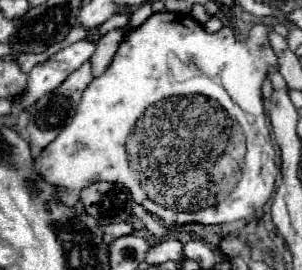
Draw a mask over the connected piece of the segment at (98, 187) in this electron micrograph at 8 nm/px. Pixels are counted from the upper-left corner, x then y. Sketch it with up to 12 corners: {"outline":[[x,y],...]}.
{"outline":[[97,181],[81,191],[85,211],[103,225],[131,215],[131,193]]}

